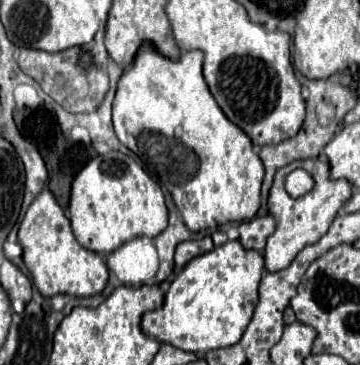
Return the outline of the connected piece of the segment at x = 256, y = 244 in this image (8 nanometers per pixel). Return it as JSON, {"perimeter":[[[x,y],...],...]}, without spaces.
{"perimeter":[[[270,214],[256,216],[256,218],[246,220],[238,226],[238,232],[240,232],[238,240],[244,248],[262,252],[266,246],[266,238],[274,232],[274,228],[276,228],[276,224],[274,224],[274,218]]]}

